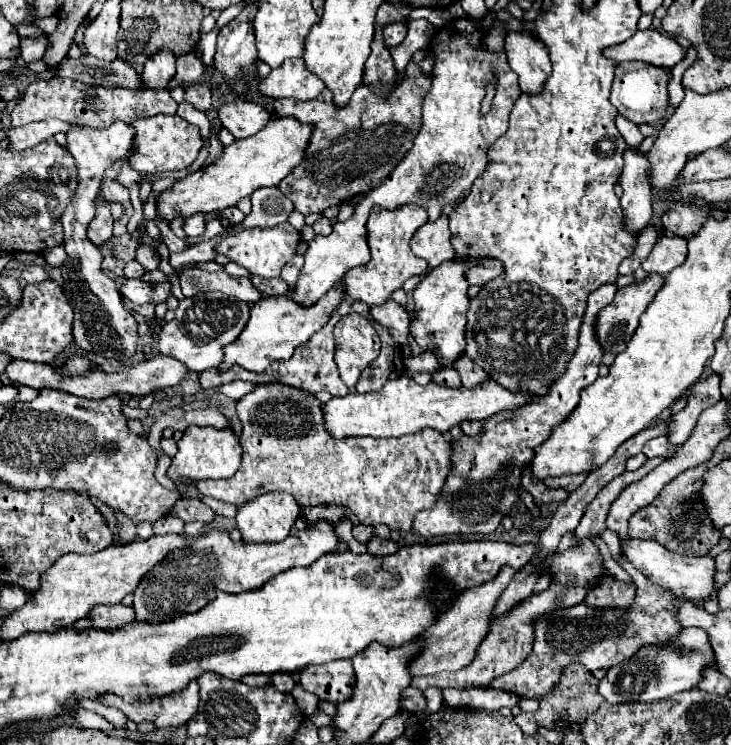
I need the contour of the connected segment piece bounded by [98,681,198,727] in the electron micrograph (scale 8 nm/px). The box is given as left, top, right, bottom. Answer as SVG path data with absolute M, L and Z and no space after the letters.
M192 681L184 691L172 693L152 703L124 703L116 695L104 695L98 699L104 705L118 707L136 725L148 721L156 727L180 727L186 725L198 707L198 683Z

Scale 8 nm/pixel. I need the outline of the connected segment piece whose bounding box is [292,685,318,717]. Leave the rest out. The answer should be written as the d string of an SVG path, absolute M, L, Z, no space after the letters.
M296 685L296 687L292 689L292 697L296 699L298 707L304 711L304 715L306 715L306 717L310 717L310 715L318 709L318 699L316 699L316 695L312 695L312 693L304 691L300 685Z

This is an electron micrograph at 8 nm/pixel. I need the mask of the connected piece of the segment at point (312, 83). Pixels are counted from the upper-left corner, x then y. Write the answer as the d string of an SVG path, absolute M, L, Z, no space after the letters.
M286 59L278 69L274 69L266 79L258 79L258 89L274 99L292 97L298 101L316 99L320 91L324 91L324 83L308 67L304 67L302 59Z

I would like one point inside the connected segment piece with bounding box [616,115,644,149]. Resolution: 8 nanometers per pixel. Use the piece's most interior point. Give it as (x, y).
(631, 133)

